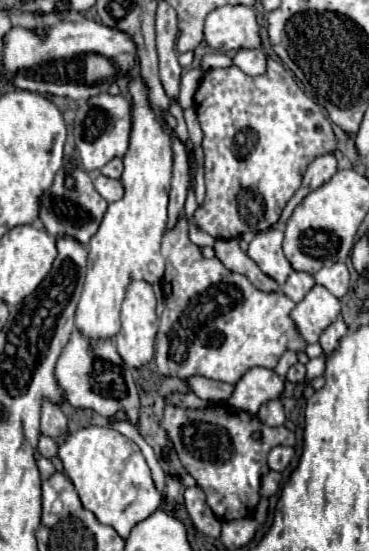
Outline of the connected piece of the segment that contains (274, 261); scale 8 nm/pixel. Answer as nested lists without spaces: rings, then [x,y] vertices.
[[[270,227],[266,231],[260,231],[248,247],[248,257],[278,285],[282,285],[292,273],[292,265],[282,253],[282,237],[284,231]]]

